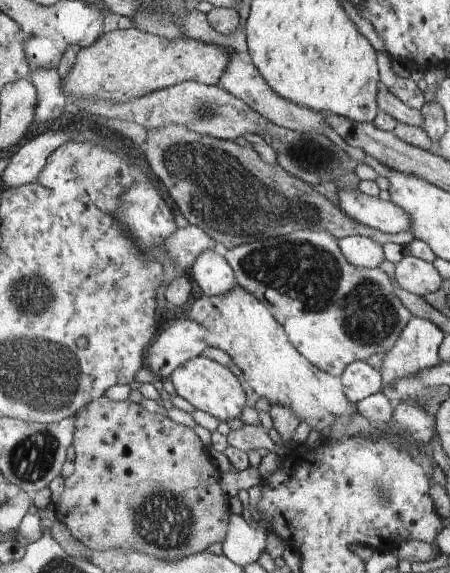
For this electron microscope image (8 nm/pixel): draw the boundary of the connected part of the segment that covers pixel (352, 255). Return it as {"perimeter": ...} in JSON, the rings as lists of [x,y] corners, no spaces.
{"perimeter":[[[351,235],[338,239],[338,242],[346,261],[353,266],[372,269],[384,259],[381,245],[370,237]]]}

